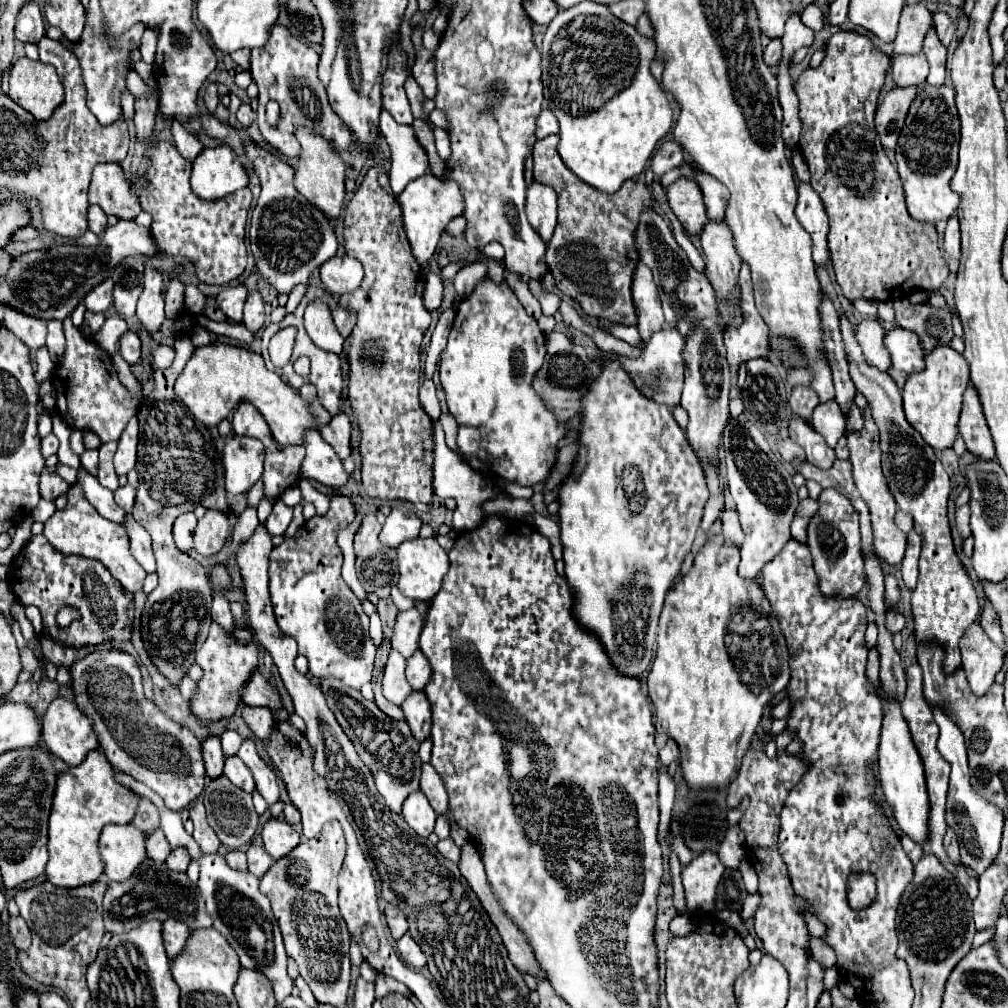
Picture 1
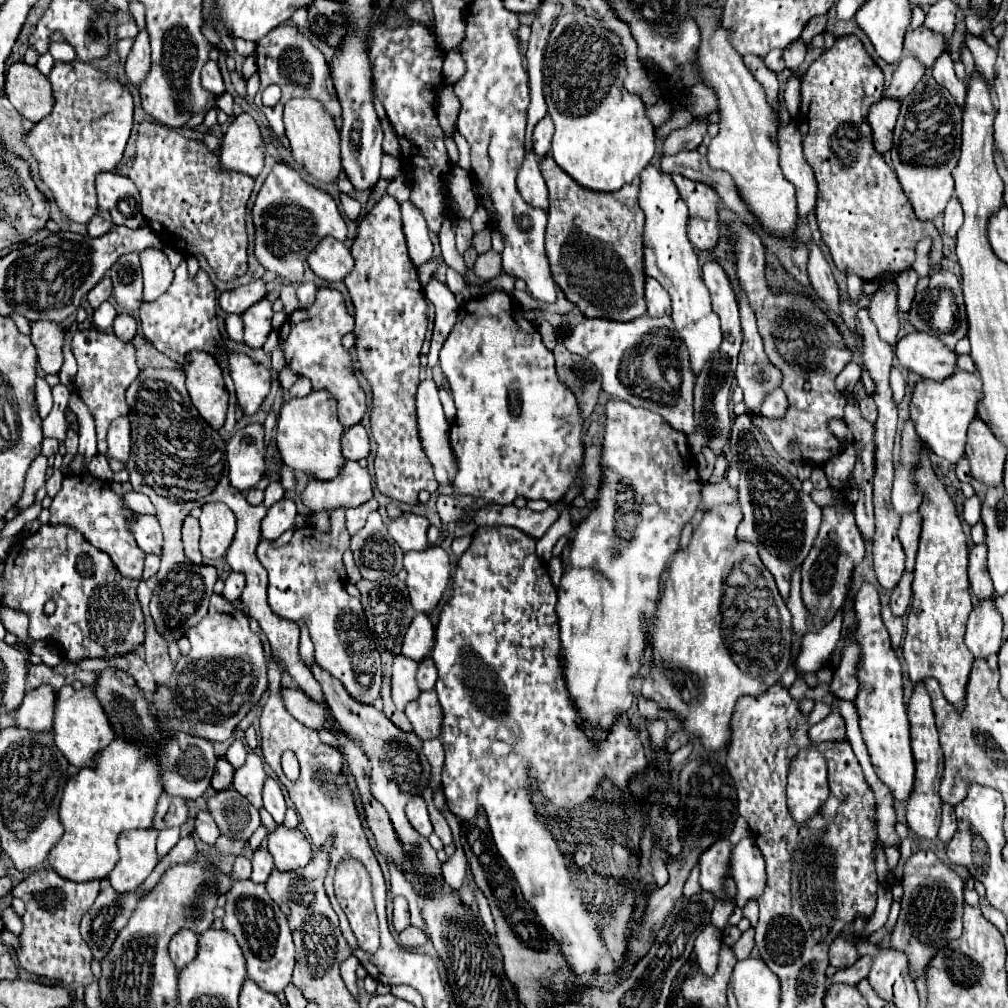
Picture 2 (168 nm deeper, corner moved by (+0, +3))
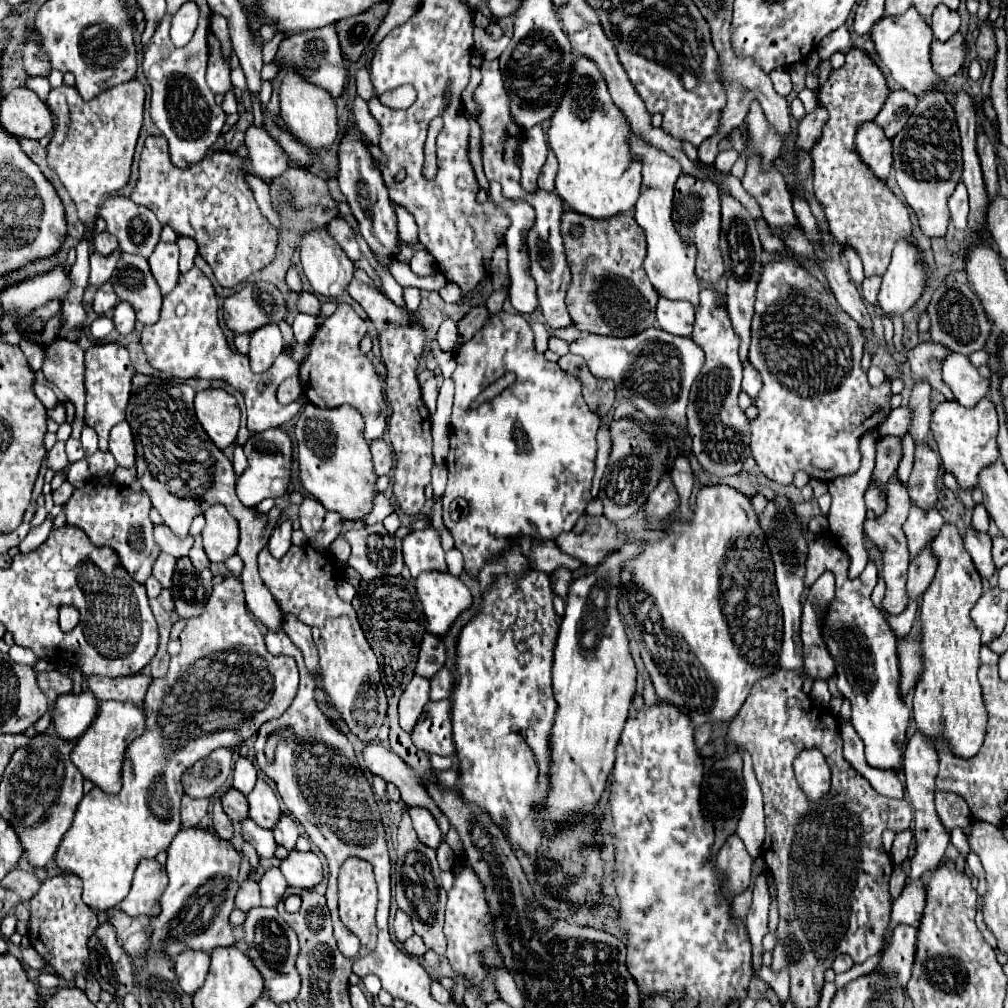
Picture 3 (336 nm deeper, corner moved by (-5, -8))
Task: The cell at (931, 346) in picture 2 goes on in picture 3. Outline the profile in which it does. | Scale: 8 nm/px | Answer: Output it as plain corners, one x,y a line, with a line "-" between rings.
949,352
941,360
941,378
955,394
955,400
965,408
971,408
977,400
987,396
989,380
981,378
969,358
957,352

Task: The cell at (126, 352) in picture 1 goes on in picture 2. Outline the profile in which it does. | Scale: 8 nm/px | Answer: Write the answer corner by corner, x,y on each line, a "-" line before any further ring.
118,313
114,321
114,333
122,341
132,341
132,337
136,335
136,319
128,313

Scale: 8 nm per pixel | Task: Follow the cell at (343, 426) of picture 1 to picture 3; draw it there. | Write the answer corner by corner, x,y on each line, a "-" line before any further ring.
379,438
379,440
373,440
369,444
371,448
371,456
373,456
373,468
375,468
375,474
377,476
383,476
383,474
389,474
391,468
393,468
393,452
391,448

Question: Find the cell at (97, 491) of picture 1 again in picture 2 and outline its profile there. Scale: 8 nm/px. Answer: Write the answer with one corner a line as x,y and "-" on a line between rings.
140,515
132,523
132,533
136,537
138,547
148,555
162,555
162,533
156,517
152,515

